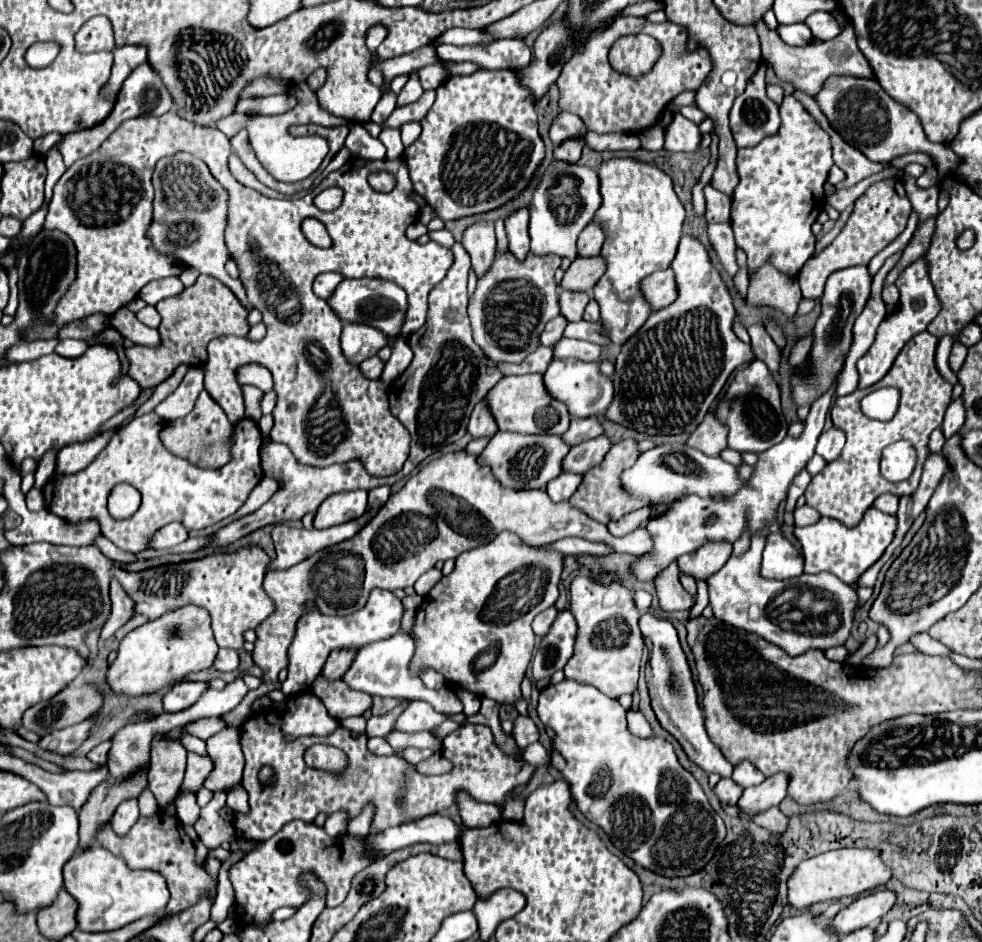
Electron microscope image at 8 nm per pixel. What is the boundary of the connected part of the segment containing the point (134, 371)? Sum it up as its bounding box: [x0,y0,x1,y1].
[125,274,251,390]

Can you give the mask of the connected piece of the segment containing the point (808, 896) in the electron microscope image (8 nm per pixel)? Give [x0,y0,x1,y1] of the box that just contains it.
[787,848,893,910]

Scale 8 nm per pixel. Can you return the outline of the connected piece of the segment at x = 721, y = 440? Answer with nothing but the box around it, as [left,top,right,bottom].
[687,404,729,456]

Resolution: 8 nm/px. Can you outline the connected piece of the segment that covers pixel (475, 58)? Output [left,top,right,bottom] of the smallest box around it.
[435,40,531,70]

